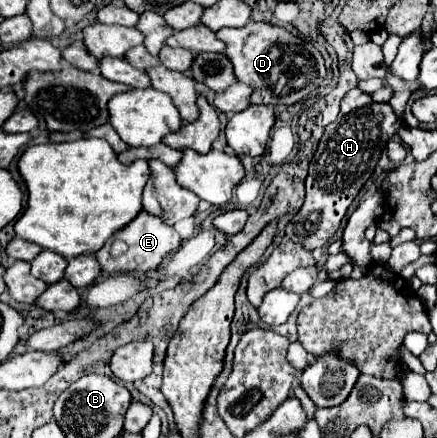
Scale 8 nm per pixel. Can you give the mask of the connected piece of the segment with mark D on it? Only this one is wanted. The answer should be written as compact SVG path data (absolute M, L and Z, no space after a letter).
M249 21L245 27L239 29L221 29L217 37L227 45L225 55L235 67L235 77L241 83L253 87L251 103L269 107L295 105L299 101L305 101L327 79L325 59L321 51L311 41L291 35L283 27Z

